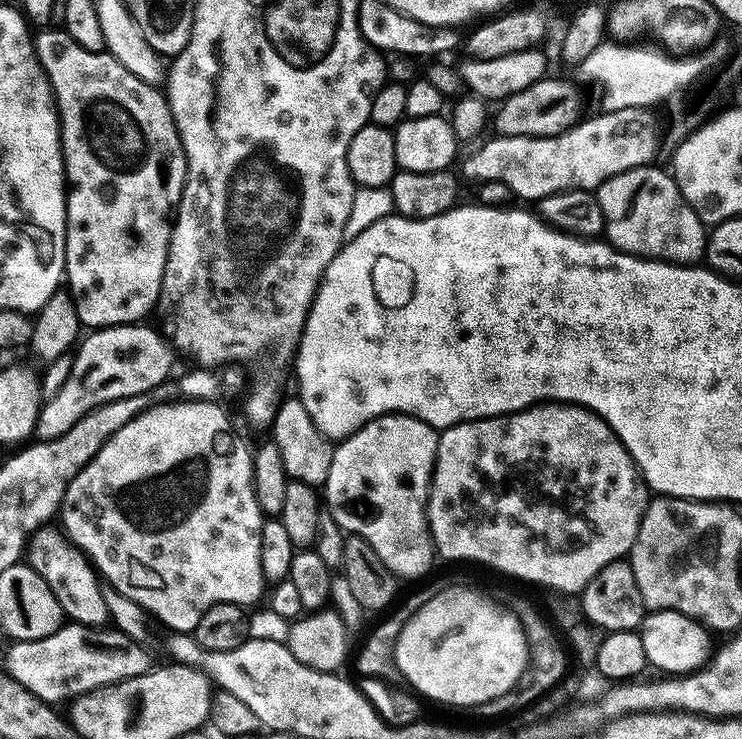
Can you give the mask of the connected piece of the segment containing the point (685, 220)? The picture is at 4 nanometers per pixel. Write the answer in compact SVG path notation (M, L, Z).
M657 166L627 168L595 189L602 206L607 243L627 256L663 260L665 264L696 266L706 256L706 225L679 192L672 174Z

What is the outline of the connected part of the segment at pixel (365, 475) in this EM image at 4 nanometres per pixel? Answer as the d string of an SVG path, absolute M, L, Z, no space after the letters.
M389 414L374 418L370 423L363 424L352 436L347 436L345 440L339 441L333 447L332 461L330 462L330 474L326 474L326 482L322 486L322 500L326 505L327 515L334 518L336 525L344 529L345 533L362 538L370 542L374 554L382 558L382 562L398 578L404 576L412 580L415 576L424 576L432 568L432 556L434 560L434 545L432 542L432 531L428 528L428 494L432 487L432 474L436 467L436 455L438 454L438 442L440 432L430 427L426 422L422 422L416 416L406 416L403 414Z

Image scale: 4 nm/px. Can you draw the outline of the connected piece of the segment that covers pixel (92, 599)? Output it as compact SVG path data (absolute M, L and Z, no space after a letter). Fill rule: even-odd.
M40 526L29 536L26 563L44 579L46 586L58 598L69 621L85 626L104 626L109 623L109 601L100 589L101 577L92 561L59 527Z

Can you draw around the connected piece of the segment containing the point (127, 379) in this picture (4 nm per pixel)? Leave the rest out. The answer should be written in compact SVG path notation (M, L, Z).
M137 322L119 324L113 328L97 328L79 341L69 377L56 393L49 395L40 405L40 416L36 419L34 431L37 441L53 440L66 434L70 426L74 426L98 406L127 396L147 397L148 392L155 393L169 379L173 351L159 331L154 332L146 325Z

